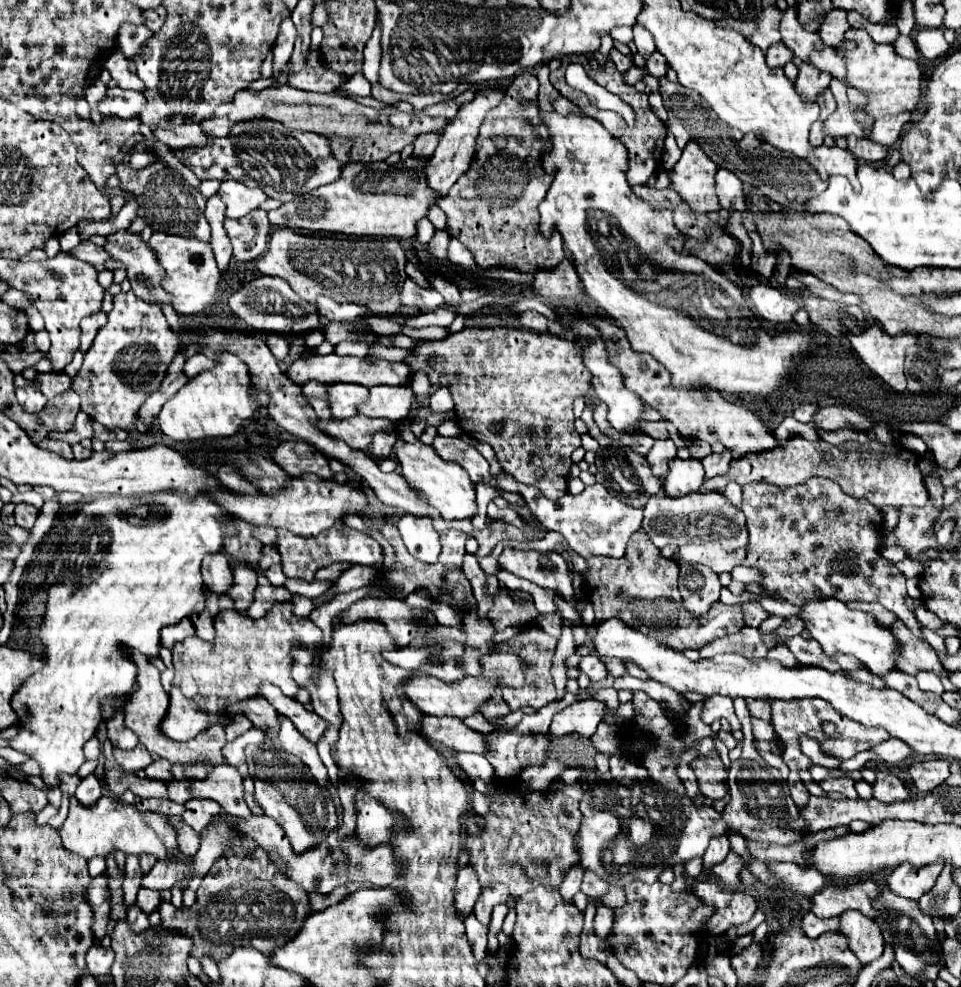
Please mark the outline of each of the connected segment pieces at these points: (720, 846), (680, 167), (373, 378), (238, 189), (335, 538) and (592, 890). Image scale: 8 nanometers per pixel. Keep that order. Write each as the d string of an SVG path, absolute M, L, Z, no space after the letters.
M725 835L711 839L711 845L707 847L707 851L705 851L705 855L703 855L703 873L711 873L713 865L721 863L721 861L727 857L729 849L731 849L731 847L729 847L729 841L727 841Z
M689 141L682 151L681 159L673 167L673 189L693 211L718 212L720 204L713 179L717 171L718 166L701 151L697 141Z
M323 355L323 357L309 357L309 359L297 359L289 365L287 369L287 377L295 383L295 385L303 385L311 379L321 381L321 383L357 383L357 385L365 385L365 387L377 387L377 385L401 385L407 387L413 381L413 375L409 373L409 367L405 363L391 363L391 361L383 361L377 359L373 363L365 361L363 357L339 357L339 355Z
M223 181L219 195L227 205L225 215L233 219L247 215L251 209L257 209L267 199L267 195L259 187L251 189L239 181Z
M335 523L325 533L319 533L317 537L309 537L309 539L287 533L285 529L277 529L277 531L279 531L277 551L281 553L283 573L287 577L301 577L307 581L313 581L313 575L317 569L327 567L327 565L337 563L337 561L349 561L349 563L359 563L359 565L375 565L381 559L381 551L383 551L383 547L373 537L369 537L361 531L355 531L355 529L347 527L345 523Z
M585 871L581 891L583 891L589 899L593 899L593 903L599 907L599 905L603 905L601 897L609 891L609 885L607 885L607 881L603 881L599 875L595 875L595 873L591 873L591 871Z

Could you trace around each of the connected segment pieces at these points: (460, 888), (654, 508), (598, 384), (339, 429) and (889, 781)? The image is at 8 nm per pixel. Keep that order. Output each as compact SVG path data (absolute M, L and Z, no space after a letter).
M469 865L459 869L457 875L457 895L455 895L455 907L461 913L461 917L469 915L473 911L473 905L481 893L481 885L477 881L477 873L469 869Z
M691 493L685 497L665 497L653 495L649 497L647 505L643 507L643 529L651 537L651 541L661 549L667 543L677 547L685 543L705 543L705 541L719 541L725 551L735 551L747 545L747 527L743 511L737 511L723 493Z
M587 337L587 339L589 339L589 347L583 351L583 363L593 375L593 389L597 393L597 397L609 407L609 415L607 415L609 423L617 431L629 431L629 429L639 431L639 423L643 421L645 403L641 401L641 397L637 397L637 393L633 393L631 389L625 387L625 383L621 381L621 373L617 373L617 367L609 361L609 357L605 353L605 345L597 337Z
M361 413L347 421L331 419L331 421L317 423L317 427L323 433L345 441L351 449L359 449L359 451L369 451L369 447L373 443L373 433L389 426L391 426L391 422L387 419L365 417Z
M881 773L881 775L877 775L877 781L873 783L873 797L877 801L891 803L891 801L909 799L909 791L907 791L905 783L899 777Z

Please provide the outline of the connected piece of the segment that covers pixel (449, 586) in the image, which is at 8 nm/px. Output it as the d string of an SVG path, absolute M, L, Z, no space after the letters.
M387 523L383 525L381 529L381 535L395 547L395 565L393 565L393 571L391 571L391 583L401 587L401 593L383 593L383 591L375 591L375 589L369 589L369 595L377 595L377 597L405 597L409 595L411 591L415 591L417 587L425 587L427 593L435 599L435 601L441 601L441 603L447 603L447 605L455 605L455 591L463 591L463 573L461 573L461 567L459 567L459 561L457 561L457 553L465 553L465 533L461 531L455 531L455 529L449 529L445 533L441 533L441 545L443 545L443 551L439 555L439 561L437 563L421 563L421 561L415 561L415 557L409 555L409 551L405 549L403 541L401 541L401 535L397 531L395 525Z

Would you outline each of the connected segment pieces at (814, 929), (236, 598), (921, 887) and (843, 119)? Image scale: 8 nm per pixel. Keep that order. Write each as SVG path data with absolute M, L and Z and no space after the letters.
M805 913L803 921L801 921L801 927L803 927L803 931L805 931L807 937L819 937L819 935L823 935L827 929L837 931L837 925L839 925L837 919L827 919L827 921L825 921L823 917L817 917L815 913Z
M235 563L233 567L235 573L235 581L233 587L229 589L229 597L235 603L237 611L247 611L253 603L253 591L257 585L257 573L251 565L243 565L243 563Z
M943 861L925 865L921 869L913 869L911 865L899 865L887 877L887 887L895 895L917 901L921 895L925 895L935 885L935 879L939 877L943 865L945 865Z
M833 78L831 80L829 89L836 99L837 111L833 113L833 117L829 117L829 119L825 121L825 131L827 131L827 135L843 135L843 137L845 137L845 135L851 133L851 135L865 137L863 127L861 127L861 121L869 121L867 125L871 125L874 118L868 116L864 111L858 111L859 121L853 119L853 115L851 115L850 112L846 87L838 79Z

